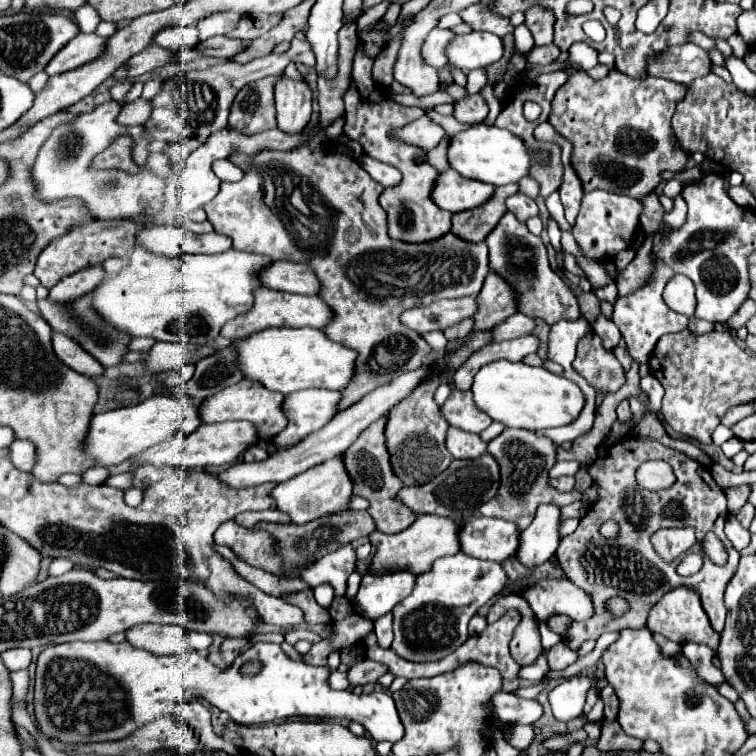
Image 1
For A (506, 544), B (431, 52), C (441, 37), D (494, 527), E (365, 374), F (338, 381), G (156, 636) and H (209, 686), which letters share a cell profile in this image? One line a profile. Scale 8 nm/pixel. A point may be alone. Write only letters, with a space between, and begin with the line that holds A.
A D
B C
E
F
G
H

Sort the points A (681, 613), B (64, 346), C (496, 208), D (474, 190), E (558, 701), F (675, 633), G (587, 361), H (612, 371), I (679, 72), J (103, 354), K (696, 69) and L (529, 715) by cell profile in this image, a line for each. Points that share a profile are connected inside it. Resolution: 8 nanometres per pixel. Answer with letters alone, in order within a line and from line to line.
A F
B
C
D
E
G H
I K
J
L

